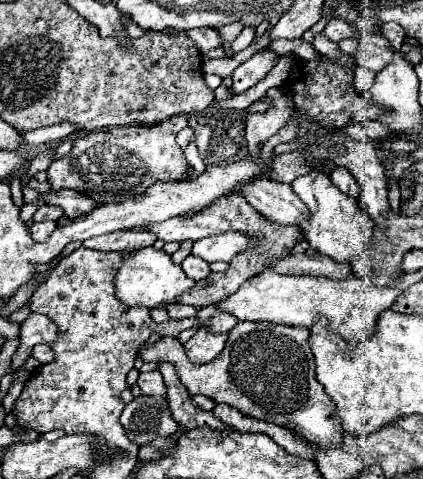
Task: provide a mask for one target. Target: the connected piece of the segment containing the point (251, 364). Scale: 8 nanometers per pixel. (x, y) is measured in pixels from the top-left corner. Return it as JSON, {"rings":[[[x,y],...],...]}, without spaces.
{"rings":[[[238,322],[228,332],[228,342],[226,342],[226,348],[222,350],[222,354],[208,364],[202,364],[202,366],[192,364],[184,352],[184,346],[176,338],[160,338],[152,346],[142,344],[138,350],[138,356],[144,362],[174,364],[180,382],[190,390],[190,394],[204,394],[204,396],[212,398],[214,402],[226,402],[232,408],[240,410],[244,416],[284,426],[320,448],[334,448],[334,446],[342,444],[342,432],[344,432],[342,420],[340,420],[340,416],[336,416],[332,398],[324,392],[322,384],[316,380],[314,356],[310,352],[308,338],[310,338],[310,332],[306,328],[278,326],[272,322]]]}

